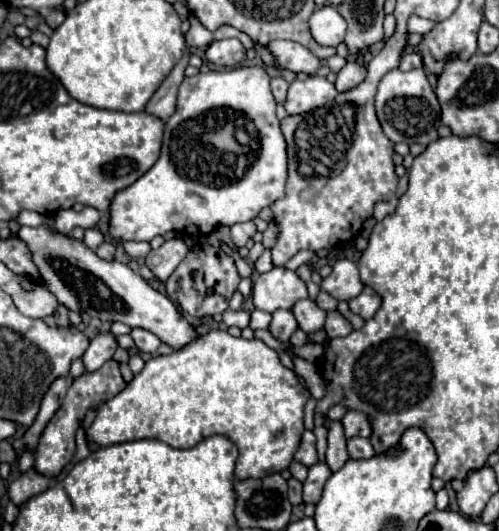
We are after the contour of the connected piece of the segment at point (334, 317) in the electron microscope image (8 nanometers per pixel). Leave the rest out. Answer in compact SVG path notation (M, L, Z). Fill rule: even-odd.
M328 312L326 316L326 324L324 324L324 330L328 334L328 338L336 338L336 336L348 336L352 332L352 324L338 312Z

